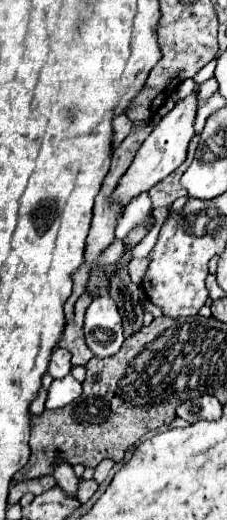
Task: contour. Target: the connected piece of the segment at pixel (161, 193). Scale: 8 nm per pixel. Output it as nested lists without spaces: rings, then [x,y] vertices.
[[[197,135],[191,139],[189,143],[189,155],[187,159],[183,161],[181,167],[177,167],[171,175],[167,175],[163,181],[159,181],[155,187],[149,189],[149,197],[153,201],[153,209],[159,209],[159,207],[167,207],[171,205],[177,197],[187,197],[187,191],[181,187],[179,179],[183,175],[183,171],[189,167],[193,155],[195,155],[195,147],[197,147]]]

